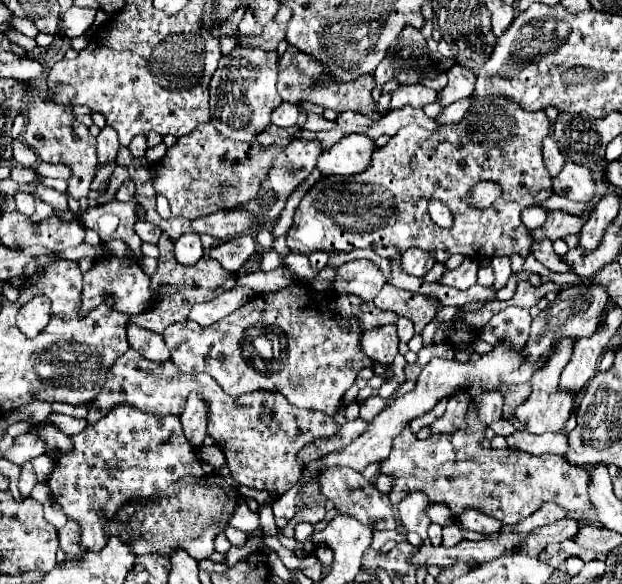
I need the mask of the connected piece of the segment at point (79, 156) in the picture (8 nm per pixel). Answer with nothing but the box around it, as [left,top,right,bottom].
[22,83,96,199]

